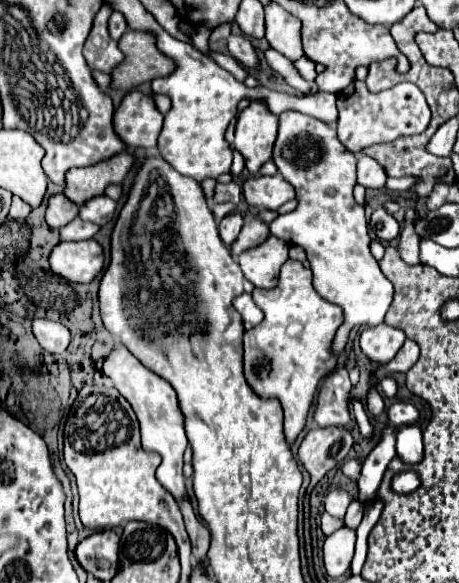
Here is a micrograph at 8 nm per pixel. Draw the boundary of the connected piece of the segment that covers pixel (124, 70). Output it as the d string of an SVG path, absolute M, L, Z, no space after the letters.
M125 31L119 39L119 49L125 59L111 71L109 89L131 91L141 83L165 77L173 71L171 59L161 55L155 47L155 37L141 31Z

